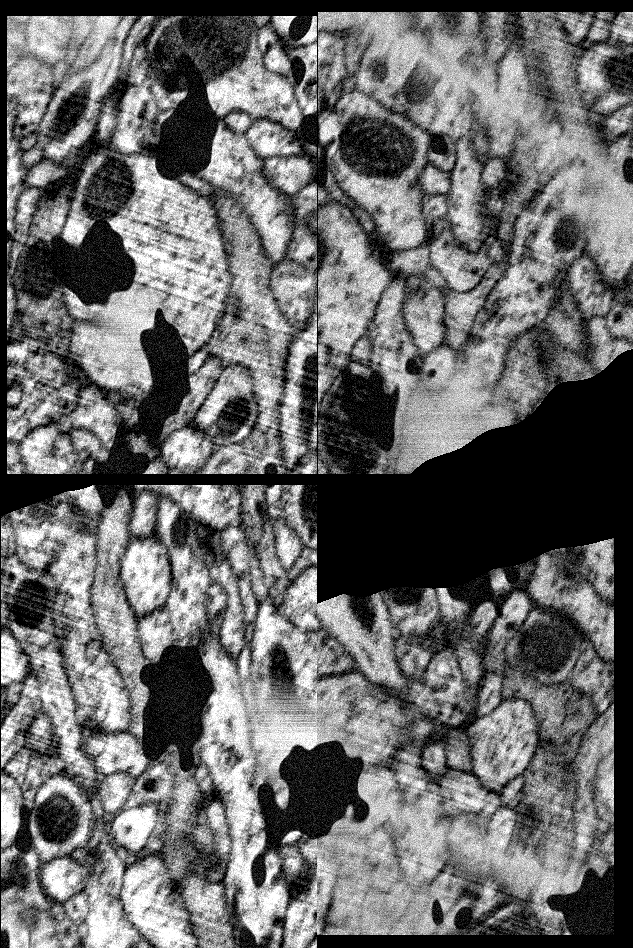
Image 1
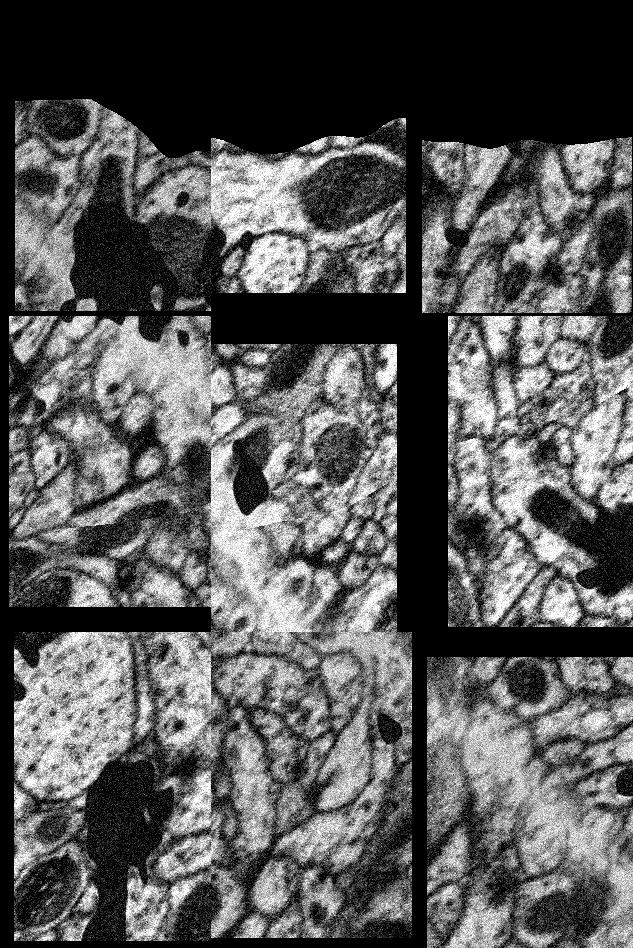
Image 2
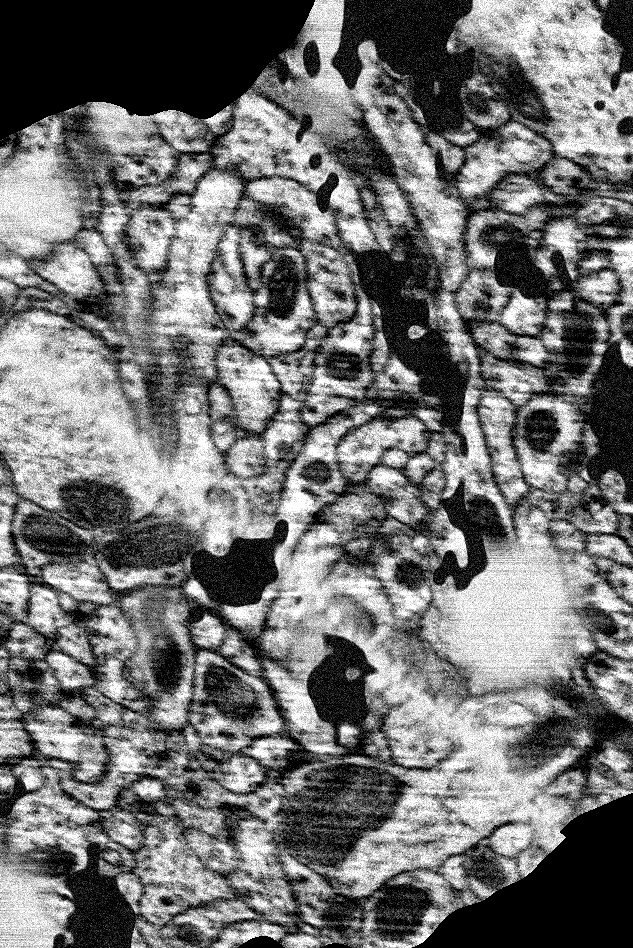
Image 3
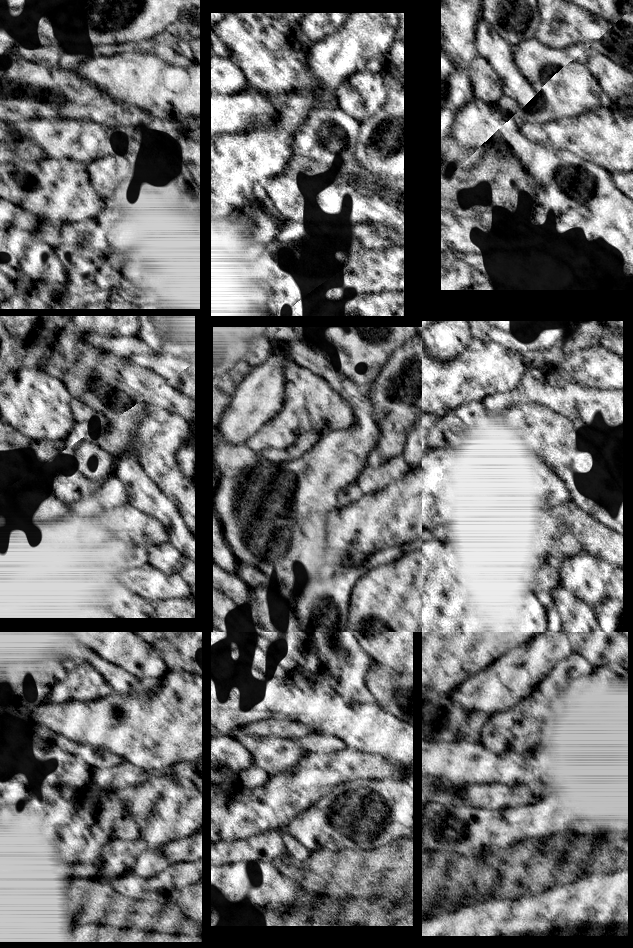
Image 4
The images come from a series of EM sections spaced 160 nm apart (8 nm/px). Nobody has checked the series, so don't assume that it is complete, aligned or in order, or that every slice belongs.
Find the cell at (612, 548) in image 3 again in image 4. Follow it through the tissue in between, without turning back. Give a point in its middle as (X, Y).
(106, 173)

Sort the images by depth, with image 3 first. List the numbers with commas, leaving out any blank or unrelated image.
3, 2, 4, 1

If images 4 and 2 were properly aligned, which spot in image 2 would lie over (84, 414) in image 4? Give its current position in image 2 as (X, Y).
(252, 366)

